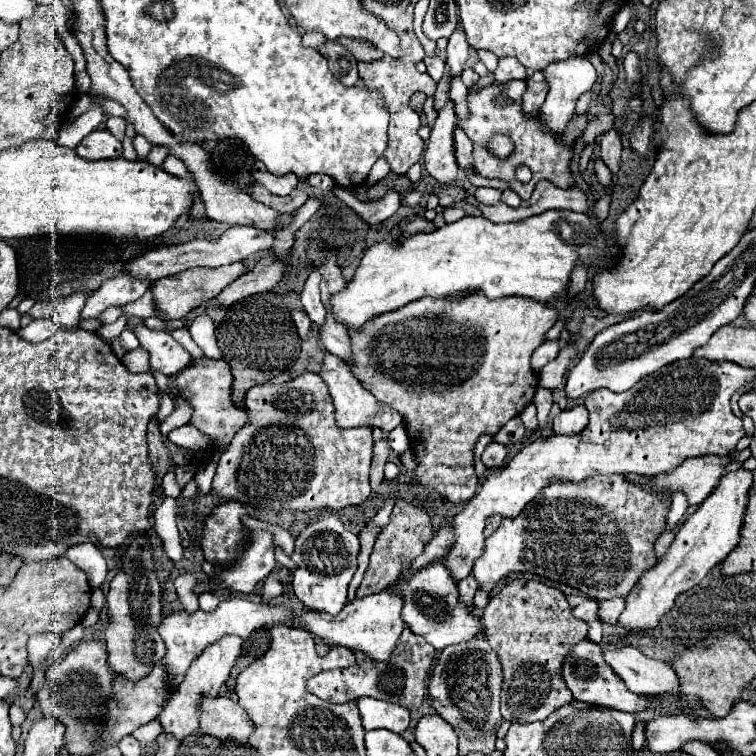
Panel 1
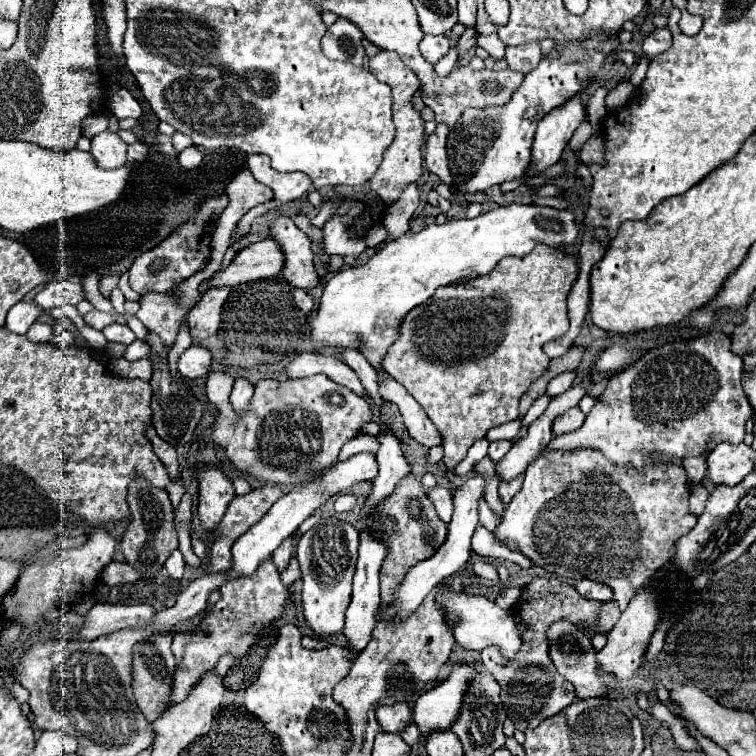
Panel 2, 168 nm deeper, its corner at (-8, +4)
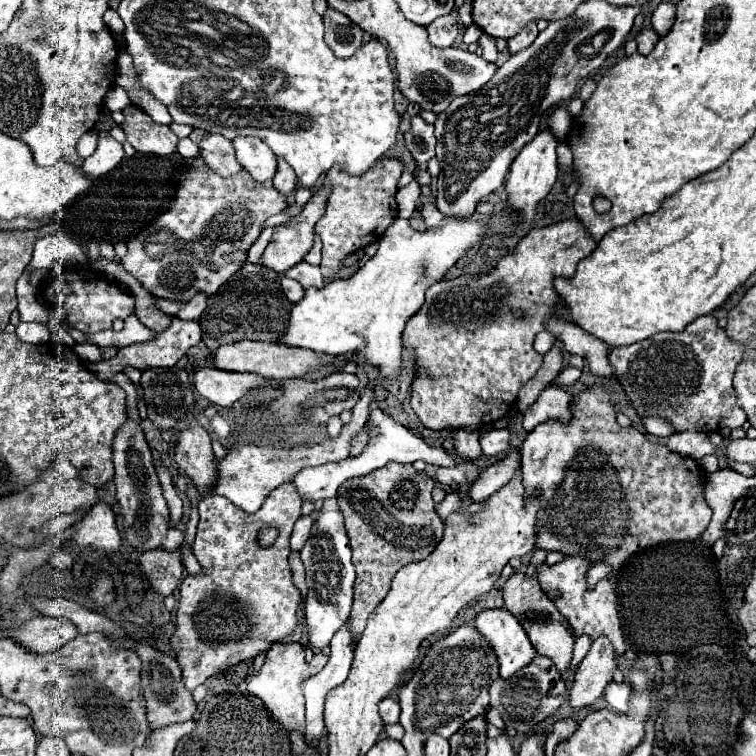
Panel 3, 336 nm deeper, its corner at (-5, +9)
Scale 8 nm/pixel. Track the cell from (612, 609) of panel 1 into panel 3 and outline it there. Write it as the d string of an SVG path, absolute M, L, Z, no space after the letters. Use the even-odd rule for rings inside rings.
M537 655L531 665L523 667L511 679L493 681L489 687L489 695L491 695L491 707L495 707L501 713L505 725L527 735L565 703L567 689L561 679L561 673L555 669L553 661Z

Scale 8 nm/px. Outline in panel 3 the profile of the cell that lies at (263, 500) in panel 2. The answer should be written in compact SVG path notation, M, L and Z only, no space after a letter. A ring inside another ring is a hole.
M291 483L277 487L263 503L263 507L249 515L235 507L229 499L221 495L211 495L201 499L199 503L199 527L193 541L193 553L201 565L197 575L187 575L179 587L179 609L177 609L177 627L171 637L171 645L177 653L177 661L183 671L183 683L189 691L197 685L205 683L209 677L217 675L221 669L251 661L261 653L267 653L269 647L277 641L289 637L297 627L297 607L301 603L301 595L291 581L289 569L289 537L295 521L301 517L301 497ZM263 527L277 527L277 541L263 549L257 545L257 533Z

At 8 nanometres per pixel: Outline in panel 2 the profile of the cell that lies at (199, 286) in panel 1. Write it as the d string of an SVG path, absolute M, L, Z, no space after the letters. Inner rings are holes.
M262 240L262 242L242 248L226 268L220 268L210 280L206 280L206 288L238 286L238 284L246 284L246 282L254 282L254 280L262 280L262 278L274 278L280 274L282 266L284 266L284 256L280 252L280 246L276 242Z

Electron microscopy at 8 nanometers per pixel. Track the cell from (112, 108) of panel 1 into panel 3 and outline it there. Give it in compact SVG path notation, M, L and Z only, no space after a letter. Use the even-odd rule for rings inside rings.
M113 85L105 95L105 107L109 111L123 111L127 105L131 105L127 93L119 85Z

